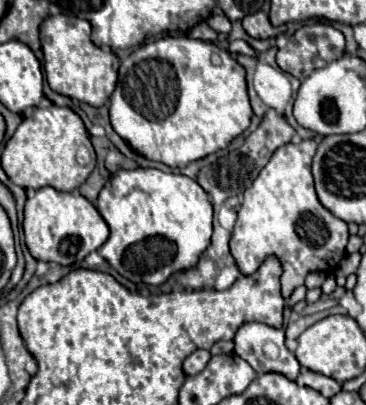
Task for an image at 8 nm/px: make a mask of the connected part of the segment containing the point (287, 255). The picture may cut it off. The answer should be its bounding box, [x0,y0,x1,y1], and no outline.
[230,140,350,298]

